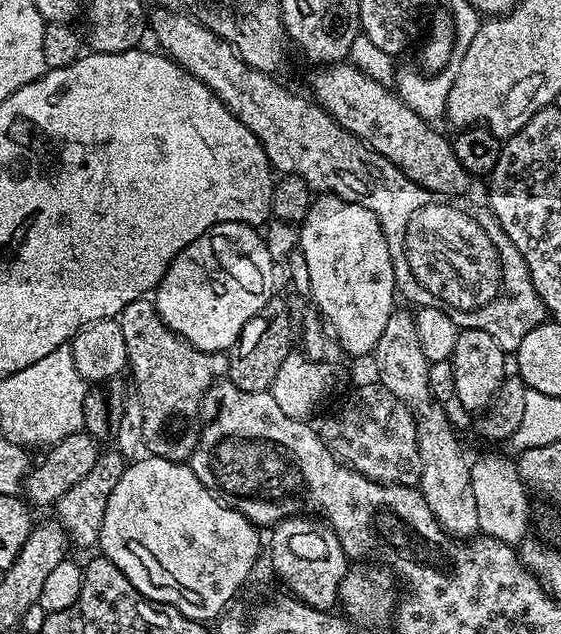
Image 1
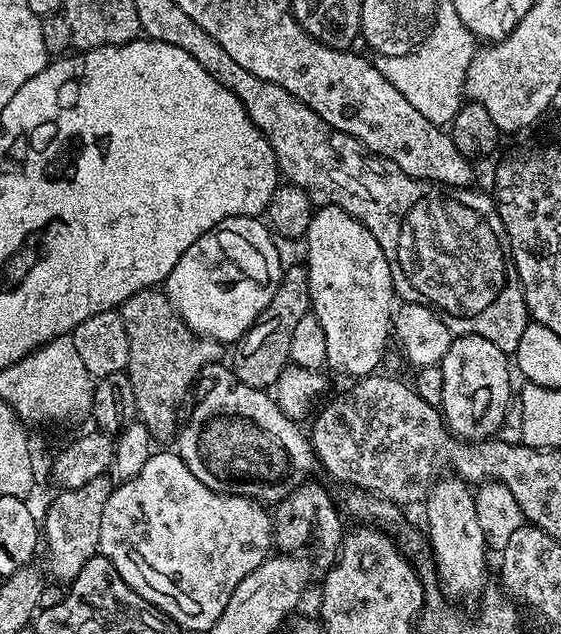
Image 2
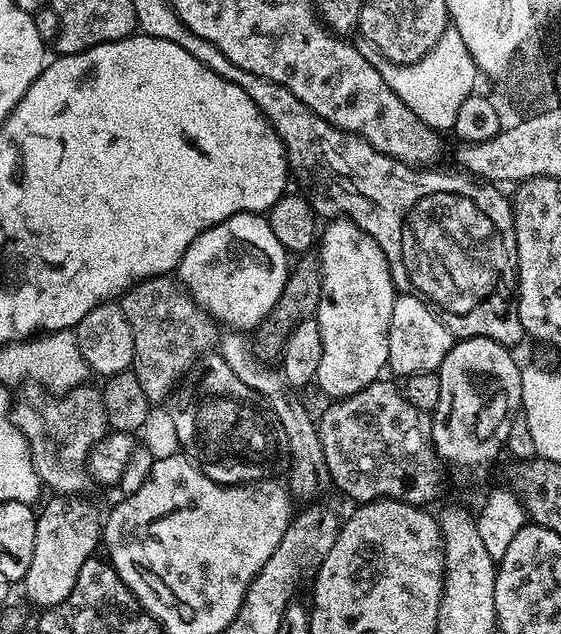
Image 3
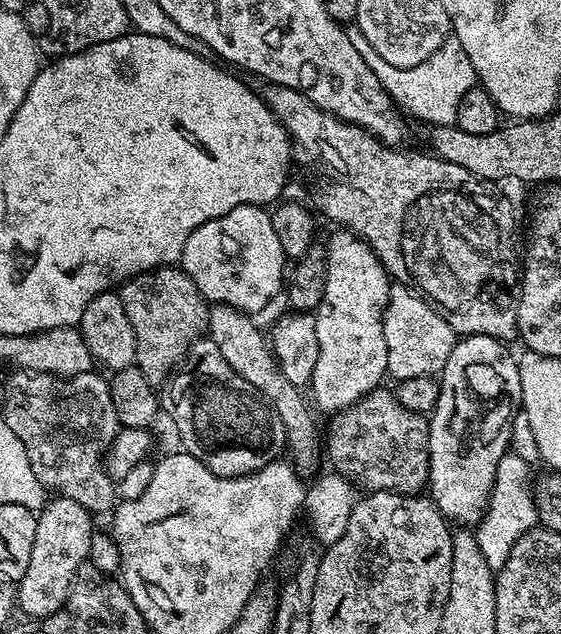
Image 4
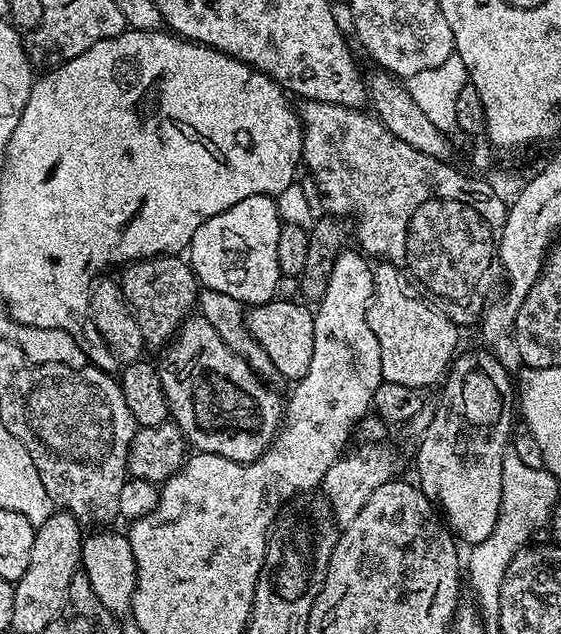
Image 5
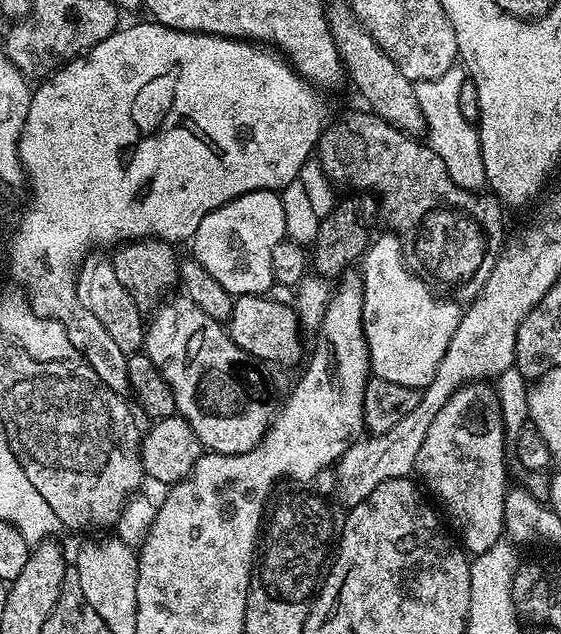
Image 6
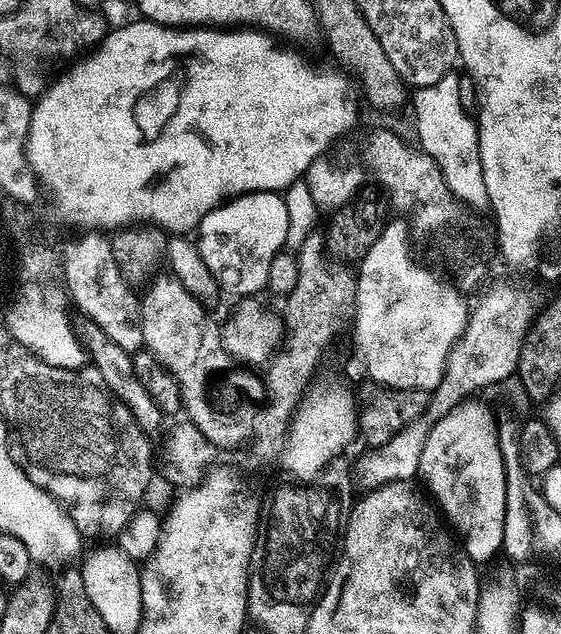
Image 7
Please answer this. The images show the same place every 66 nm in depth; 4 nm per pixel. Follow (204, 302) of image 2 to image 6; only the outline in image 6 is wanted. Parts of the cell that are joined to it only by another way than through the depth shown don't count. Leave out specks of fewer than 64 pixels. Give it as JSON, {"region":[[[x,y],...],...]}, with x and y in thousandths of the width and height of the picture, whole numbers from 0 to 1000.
{"region":[[[492,300],[476,303],[440,303],[422,315],[412,315],[389,331],[367,338],[360,344],[360,356],[353,356],[349,371],[339,380],[340,402],[396,451],[414,468],[431,465],[465,465],[476,462],[478,453],[487,453],[488,443],[481,426],[481,401],[488,401],[488,388],[508,377],[513,360],[515,336],[503,325],[501,304]]]}

